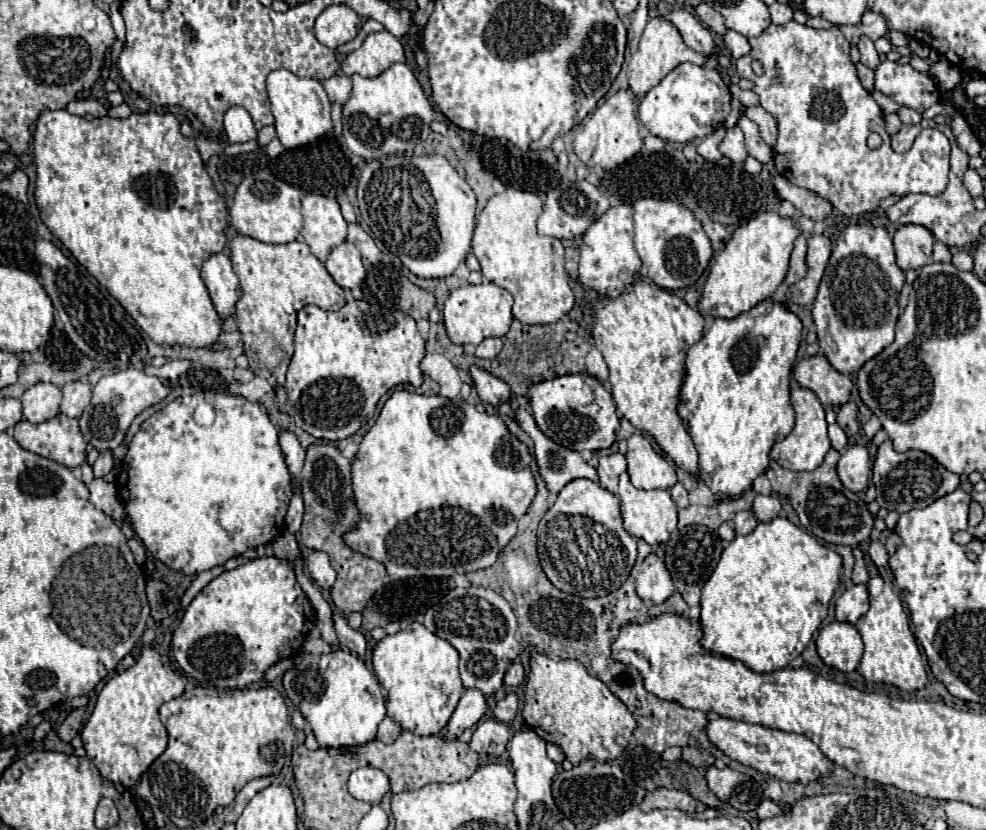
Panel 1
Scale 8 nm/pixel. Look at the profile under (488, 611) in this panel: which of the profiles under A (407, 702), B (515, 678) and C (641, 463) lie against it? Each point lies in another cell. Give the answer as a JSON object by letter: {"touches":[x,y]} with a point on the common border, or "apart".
{"A":{"touches":[450,644]},"B":{"touches":[507,669]},"C":"apart"}

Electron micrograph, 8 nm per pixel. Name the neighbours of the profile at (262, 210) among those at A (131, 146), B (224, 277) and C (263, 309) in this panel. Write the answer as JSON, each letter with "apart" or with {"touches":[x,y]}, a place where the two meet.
{"A":{"touches":[228,213]},"B":"apart","C":{"touches":[267,242]}}

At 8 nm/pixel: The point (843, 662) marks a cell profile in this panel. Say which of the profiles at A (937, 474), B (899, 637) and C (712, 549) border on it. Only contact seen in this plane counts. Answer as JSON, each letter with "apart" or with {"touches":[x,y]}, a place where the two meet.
{"A":"apart","B":{"touches":[863,645]},"C":"apart"}

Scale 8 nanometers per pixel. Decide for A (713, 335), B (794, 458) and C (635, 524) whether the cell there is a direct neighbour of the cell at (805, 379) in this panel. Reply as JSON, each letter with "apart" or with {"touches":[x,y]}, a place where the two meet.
{"A":{"touches":[793,367]},"B":{"touches":[815,393]},"C":"apart"}

